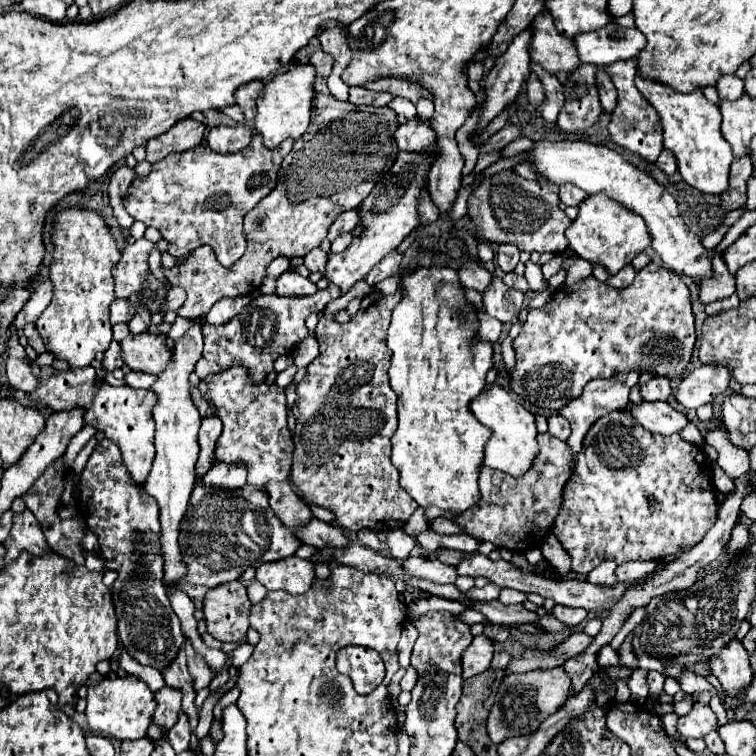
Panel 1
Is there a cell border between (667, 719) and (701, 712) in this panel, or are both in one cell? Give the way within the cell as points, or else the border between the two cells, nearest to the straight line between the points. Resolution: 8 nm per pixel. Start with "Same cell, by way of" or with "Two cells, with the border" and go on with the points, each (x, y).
Two cells, with the border (680, 717), (678, 719), (677, 730), (680, 732), (680, 735), (683, 735), (686, 739)

